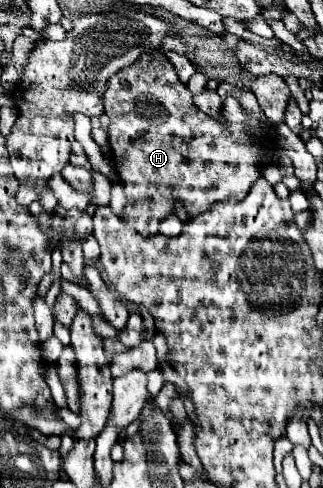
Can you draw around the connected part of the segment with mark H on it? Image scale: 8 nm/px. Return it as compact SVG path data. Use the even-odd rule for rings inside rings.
M145 52L137 64L117 72L107 82L103 100L105 112L111 121L108 138L113 166L125 184L127 194L127 206L121 212L121 218L127 218L133 228L145 236L155 232L165 216L173 214L177 202L181 202L191 216L197 216L207 212L215 202L229 200L229 196L243 198L253 182L261 178L261 150L265 148L265 136L255 132L249 134L249 112L239 104L237 98L229 96L221 106L221 120L204 114L195 106L187 86L179 82L177 74L173 72L173 64L165 60L163 52Z

